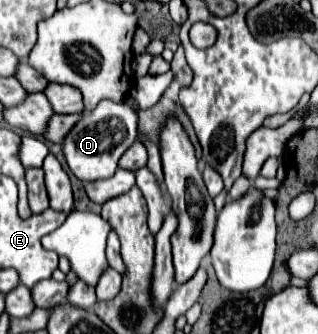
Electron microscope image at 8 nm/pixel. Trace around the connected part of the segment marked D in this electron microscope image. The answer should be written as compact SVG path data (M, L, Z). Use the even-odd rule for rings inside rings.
M100 101L94 111L82 111L76 125L70 129L70 133L62 141L64 159L70 167L70 171L80 181L96 181L112 177L112 173L118 169L120 155L136 141L136 121L138 113L126 103L114 103L114 101Z

